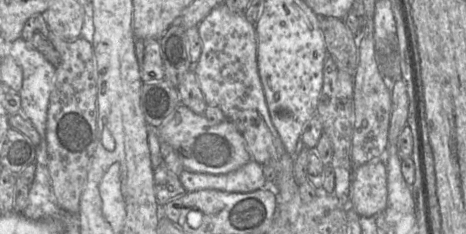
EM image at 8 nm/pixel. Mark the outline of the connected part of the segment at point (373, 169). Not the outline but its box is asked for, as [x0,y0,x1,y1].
[348,159,387,217]

